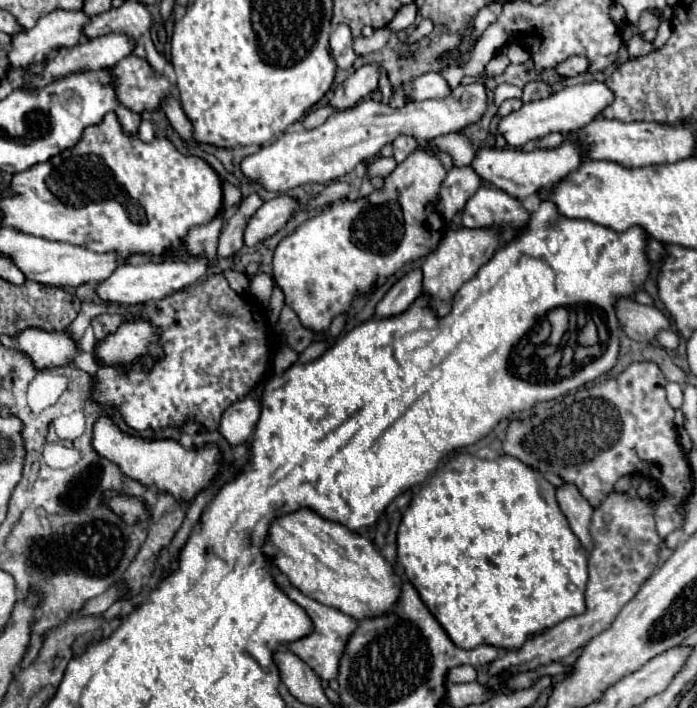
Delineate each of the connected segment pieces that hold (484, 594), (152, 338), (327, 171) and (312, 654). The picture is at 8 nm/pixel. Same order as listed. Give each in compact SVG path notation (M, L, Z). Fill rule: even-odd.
M458 452L454 458L446 460L442 470L438 470L426 484L422 484L420 492L412 496L406 512L402 514L402 522L398 528L398 564L402 566L408 580L416 586L420 598L428 606L428 610L436 616L436 620L442 624L442 628L448 632L452 642L460 648L476 648L480 644L492 644L498 648L520 648L530 636L540 634L554 624L578 616L586 612L584 606L584 590L588 582L588 556L574 532L568 526L566 516L562 514L558 502L556 502L556 488L536 470L528 468L520 460L512 456L498 456L494 460L482 460L468 452Z
M126 322L116 330L116 334L110 334L102 344L94 348L94 360L104 364L130 366L134 358L142 356L144 366L150 368L152 362L162 356L158 336L160 330L150 322Z
M460 84L444 100L408 102L404 108L390 108L376 100L362 100L348 110L334 112L322 126L300 132L286 132L270 146L262 146L256 154L242 160L242 172L250 180L258 180L266 190L288 192L302 184L330 184L336 178L350 174L356 164L374 160L380 150L394 142L396 136L414 136L418 142L428 142L448 132L460 132L478 122L486 112L486 88L482 84Z
M282 586L282 590L294 600L298 602L306 612L308 616L312 618L314 622L314 632L302 640L296 640L290 644L290 650L300 656L304 662L308 662L308 666L312 666L312 670L316 670L316 674L322 678L322 680L332 680L338 676L338 666L340 666L340 658L344 656L344 650L346 650L346 644L348 644L348 638L352 634L352 630L356 630L356 622L342 614L340 610L336 608L330 608L330 606L324 606L308 596L304 596L300 590L296 588L290 588L290 586Z

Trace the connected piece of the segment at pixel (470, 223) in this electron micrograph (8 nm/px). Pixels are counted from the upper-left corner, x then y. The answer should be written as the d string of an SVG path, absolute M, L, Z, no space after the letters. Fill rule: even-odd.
M480 186L462 208L462 224L466 228L502 226L504 242L512 240L528 218L530 212L516 198L494 186Z

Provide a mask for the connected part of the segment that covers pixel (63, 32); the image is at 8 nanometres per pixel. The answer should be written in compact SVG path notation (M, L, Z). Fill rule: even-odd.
M54 10L50 14L46 14L44 18L40 18L36 22L34 28L30 30L20 30L16 34L12 34L12 42L10 42L10 50L6 54L8 58L8 70L18 70L28 66L30 62L40 62L42 58L46 58L52 50L56 48L72 48L78 44L78 38L82 36L82 26L88 22L88 16L80 10L80 12L66 12L66 10Z

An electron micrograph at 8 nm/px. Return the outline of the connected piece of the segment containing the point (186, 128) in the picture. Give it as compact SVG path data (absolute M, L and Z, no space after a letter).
M168 98L164 104L164 112L170 120L170 124L174 126L174 130L180 134L180 138L184 142L194 142L194 134L192 134L192 122L188 120L188 116L184 114L180 102L176 98Z

